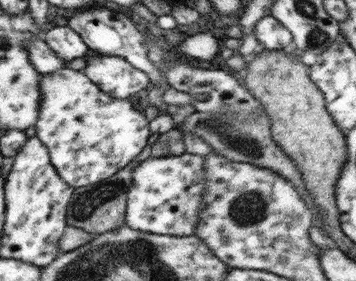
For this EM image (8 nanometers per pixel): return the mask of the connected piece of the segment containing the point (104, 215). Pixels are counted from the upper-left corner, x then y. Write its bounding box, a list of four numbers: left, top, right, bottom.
[66,164,133,235]

